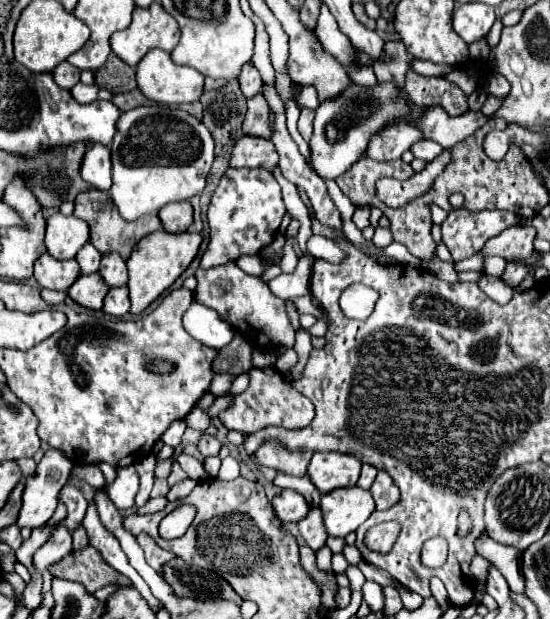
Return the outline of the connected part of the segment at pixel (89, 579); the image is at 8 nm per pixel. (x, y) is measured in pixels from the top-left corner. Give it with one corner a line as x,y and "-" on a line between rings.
93,547
71,553
63,561
53,563
49,567
49,573
59,579
77,581
77,583
85,585
85,589
89,593
95,593
97,589
101,589
103,585
109,585
109,583
131,585
131,581
127,577
123,577
121,573
111,569
107,563
103,563
103,559
99,557
99,553

